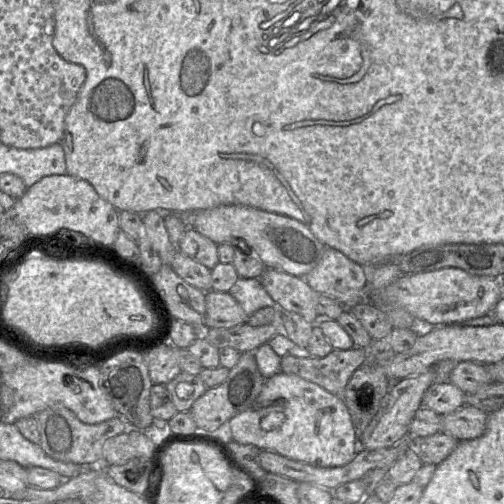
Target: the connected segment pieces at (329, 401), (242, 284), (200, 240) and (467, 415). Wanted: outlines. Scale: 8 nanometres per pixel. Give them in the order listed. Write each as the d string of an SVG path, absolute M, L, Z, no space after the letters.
M282 372L266 378L253 404L228 421L225 436L239 444L251 444L260 450L274 451L323 468L348 464L360 449L343 397L299 376Z
M239 277L229 290L229 294L248 317L261 308L275 306L274 300L264 289L259 278Z
M187 228L176 246L180 252L210 270L219 262L218 245L192 228Z
M464 405L441 416L441 432L461 440L473 440L486 430L488 413L474 406Z

